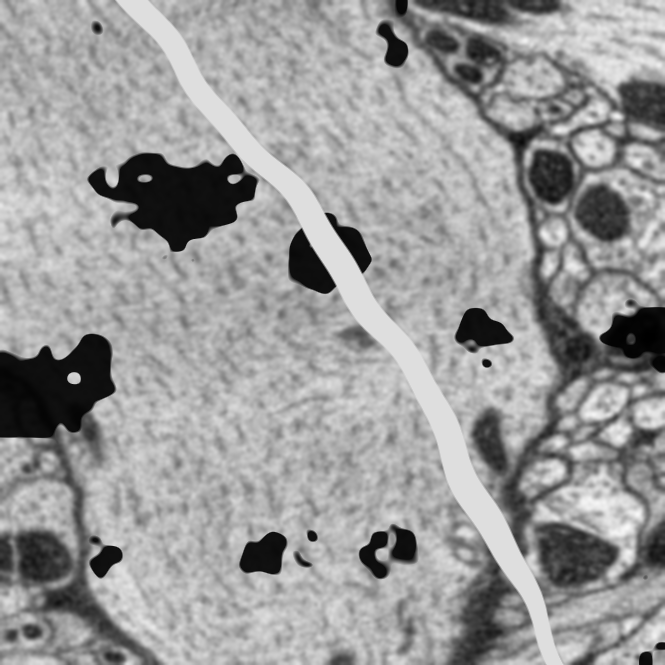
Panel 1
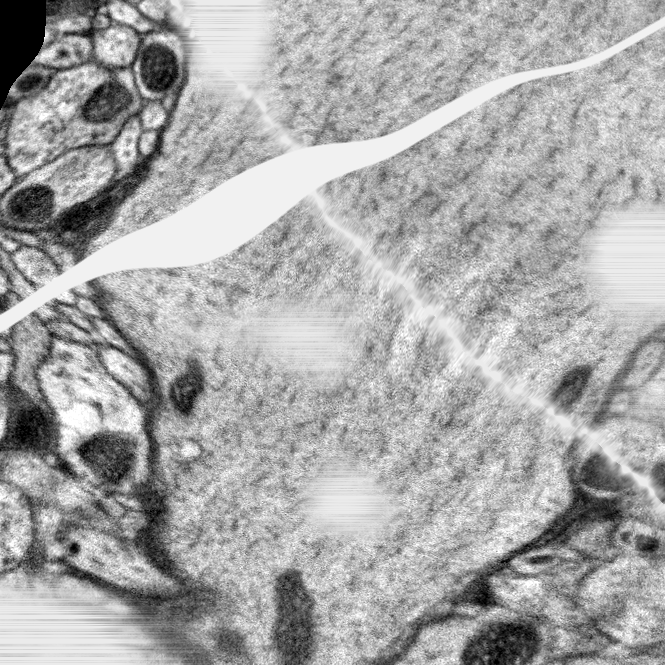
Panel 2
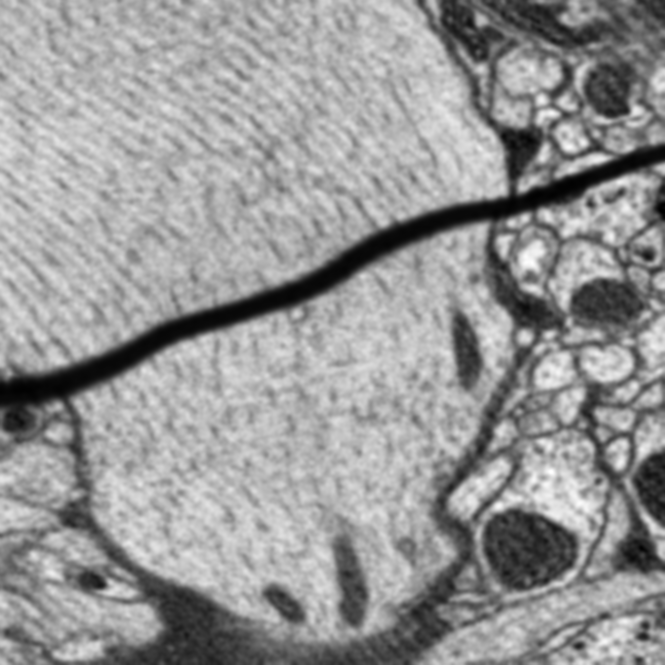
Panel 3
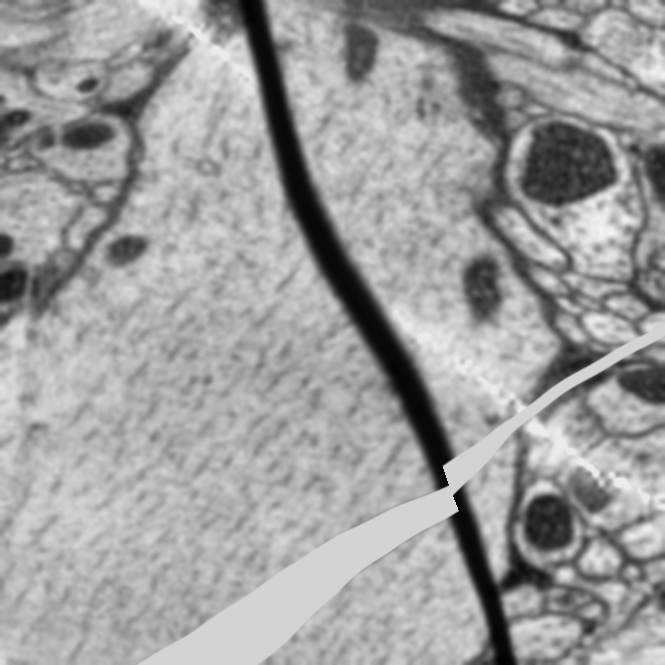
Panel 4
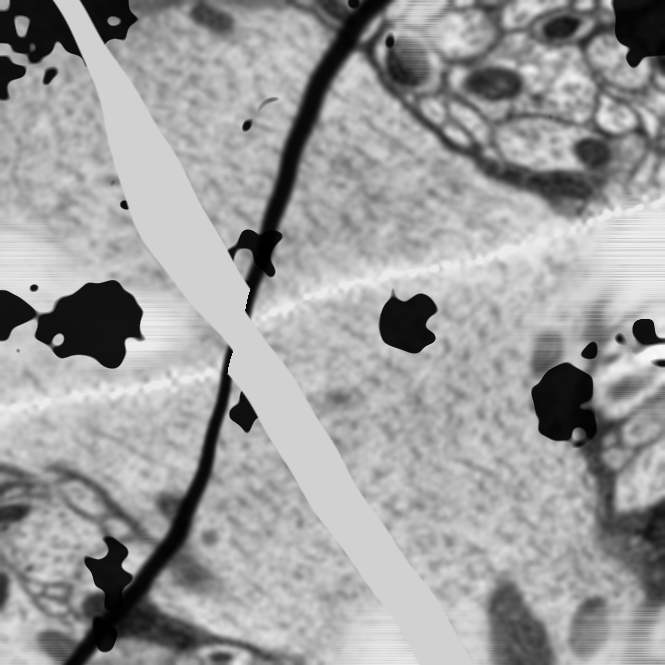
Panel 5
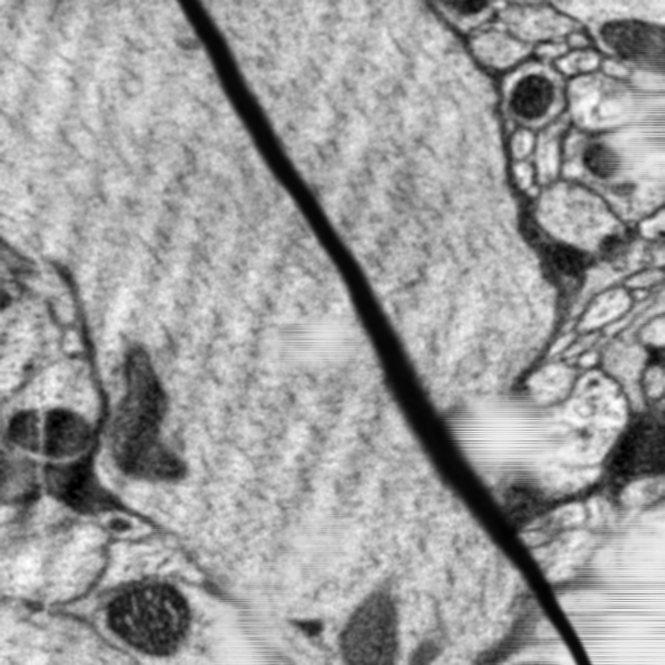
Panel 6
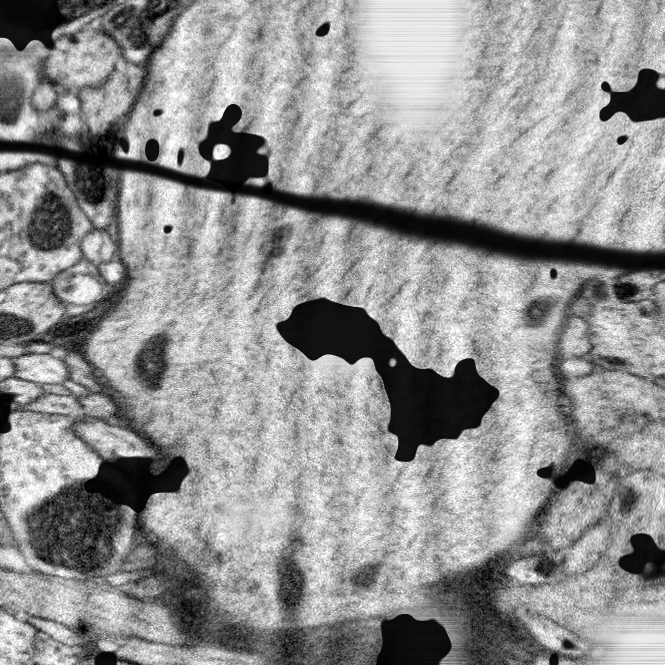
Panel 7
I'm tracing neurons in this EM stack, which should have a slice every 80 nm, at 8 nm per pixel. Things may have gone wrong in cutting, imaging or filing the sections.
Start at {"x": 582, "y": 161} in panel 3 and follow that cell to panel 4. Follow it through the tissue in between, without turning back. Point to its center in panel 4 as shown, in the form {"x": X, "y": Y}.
{"x": 642, "y": 542}

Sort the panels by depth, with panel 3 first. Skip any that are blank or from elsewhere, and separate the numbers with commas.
3, 7, 4, 1, 2, 5, 6

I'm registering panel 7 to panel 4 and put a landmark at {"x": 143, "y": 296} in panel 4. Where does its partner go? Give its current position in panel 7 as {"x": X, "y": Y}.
{"x": 505, "y": 285}

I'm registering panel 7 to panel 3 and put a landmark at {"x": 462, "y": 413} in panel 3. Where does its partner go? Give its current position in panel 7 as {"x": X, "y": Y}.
{"x": 155, "y": 392}

